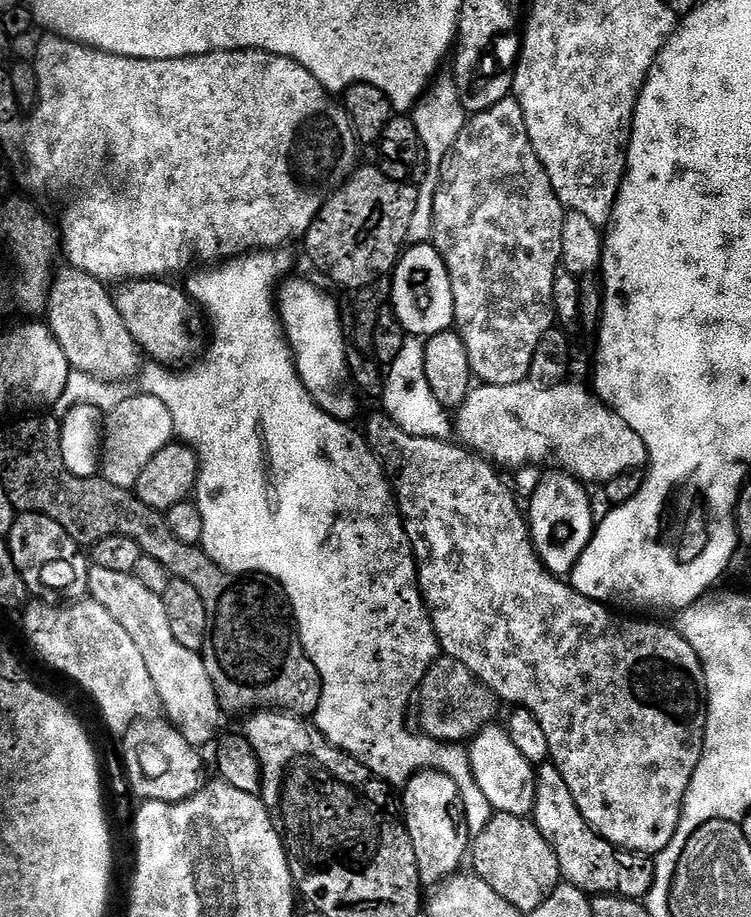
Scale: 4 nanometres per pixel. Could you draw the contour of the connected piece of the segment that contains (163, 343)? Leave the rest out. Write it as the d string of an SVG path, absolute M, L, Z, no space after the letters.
M163 279L125 280L115 289L114 299L118 313L125 319L126 327L135 338L136 343L160 362L176 366L176 356L180 356L180 340L176 336L184 336L184 316L190 320L194 316L194 304L183 287L175 288L166 284Z

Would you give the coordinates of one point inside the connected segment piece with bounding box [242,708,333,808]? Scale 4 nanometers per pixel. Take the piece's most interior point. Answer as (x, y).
(277, 737)

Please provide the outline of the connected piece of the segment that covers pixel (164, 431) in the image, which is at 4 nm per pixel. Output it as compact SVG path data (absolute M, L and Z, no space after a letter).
M147 394L139 395L119 399L115 407L105 415L98 461L98 470L104 479L131 490L135 489L138 478L154 455L173 441L176 429L173 415L161 399Z

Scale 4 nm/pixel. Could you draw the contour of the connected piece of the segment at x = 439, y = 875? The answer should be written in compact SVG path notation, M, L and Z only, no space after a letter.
M425 770L411 781L410 789L412 793L408 796L408 816L410 821L410 831L416 841L416 847L423 863L426 865L426 876L437 882L443 882L449 878L455 877L460 868L460 863L464 860L464 855L470 852L470 829L468 821L462 815L462 796L457 791L457 781L451 776L437 774L432 770Z

